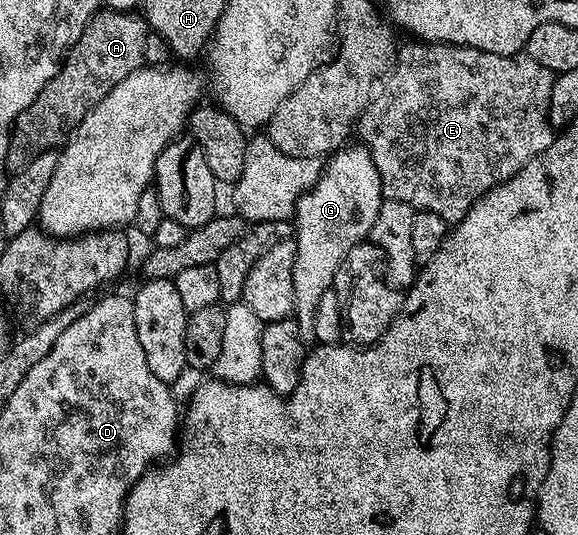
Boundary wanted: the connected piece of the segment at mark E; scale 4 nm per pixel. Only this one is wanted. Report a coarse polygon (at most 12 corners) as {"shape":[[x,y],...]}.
{"shape":[[409,41],[357,124],[459,223],[552,145],[555,72]]}

